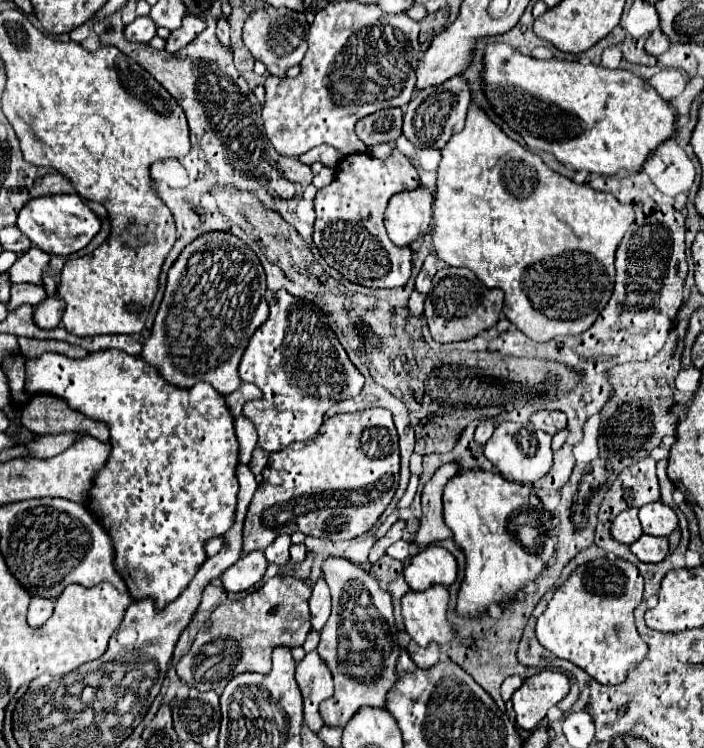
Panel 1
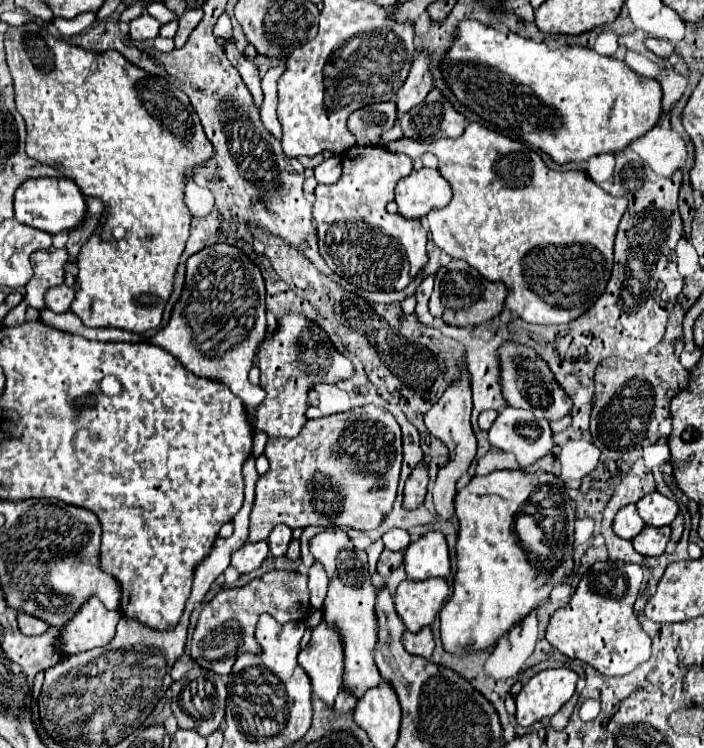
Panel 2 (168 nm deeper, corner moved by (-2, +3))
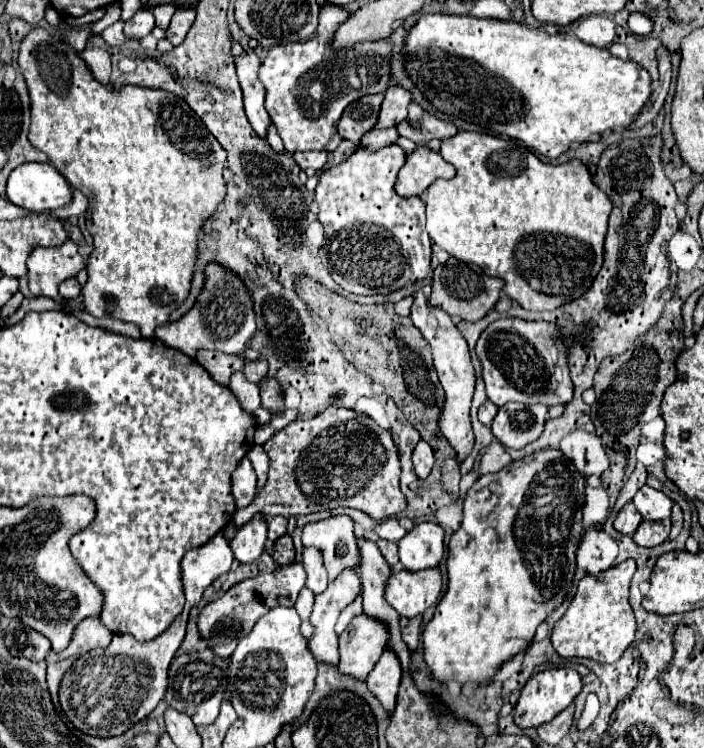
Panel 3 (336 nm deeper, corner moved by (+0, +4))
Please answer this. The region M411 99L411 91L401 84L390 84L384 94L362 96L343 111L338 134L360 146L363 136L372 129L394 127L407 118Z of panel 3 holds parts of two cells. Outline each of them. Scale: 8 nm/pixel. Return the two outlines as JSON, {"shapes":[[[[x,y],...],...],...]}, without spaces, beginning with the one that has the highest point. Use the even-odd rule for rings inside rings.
{"shapes":[[[[390,84],[384,91],[384,98],[379,110],[379,119],[376,128],[389,128],[397,126],[408,114],[408,106],[412,102],[409,89],[401,84]]],[[[384,94],[360,97],[345,108],[338,121],[338,134],[360,146],[363,136],[376,128]]]]}

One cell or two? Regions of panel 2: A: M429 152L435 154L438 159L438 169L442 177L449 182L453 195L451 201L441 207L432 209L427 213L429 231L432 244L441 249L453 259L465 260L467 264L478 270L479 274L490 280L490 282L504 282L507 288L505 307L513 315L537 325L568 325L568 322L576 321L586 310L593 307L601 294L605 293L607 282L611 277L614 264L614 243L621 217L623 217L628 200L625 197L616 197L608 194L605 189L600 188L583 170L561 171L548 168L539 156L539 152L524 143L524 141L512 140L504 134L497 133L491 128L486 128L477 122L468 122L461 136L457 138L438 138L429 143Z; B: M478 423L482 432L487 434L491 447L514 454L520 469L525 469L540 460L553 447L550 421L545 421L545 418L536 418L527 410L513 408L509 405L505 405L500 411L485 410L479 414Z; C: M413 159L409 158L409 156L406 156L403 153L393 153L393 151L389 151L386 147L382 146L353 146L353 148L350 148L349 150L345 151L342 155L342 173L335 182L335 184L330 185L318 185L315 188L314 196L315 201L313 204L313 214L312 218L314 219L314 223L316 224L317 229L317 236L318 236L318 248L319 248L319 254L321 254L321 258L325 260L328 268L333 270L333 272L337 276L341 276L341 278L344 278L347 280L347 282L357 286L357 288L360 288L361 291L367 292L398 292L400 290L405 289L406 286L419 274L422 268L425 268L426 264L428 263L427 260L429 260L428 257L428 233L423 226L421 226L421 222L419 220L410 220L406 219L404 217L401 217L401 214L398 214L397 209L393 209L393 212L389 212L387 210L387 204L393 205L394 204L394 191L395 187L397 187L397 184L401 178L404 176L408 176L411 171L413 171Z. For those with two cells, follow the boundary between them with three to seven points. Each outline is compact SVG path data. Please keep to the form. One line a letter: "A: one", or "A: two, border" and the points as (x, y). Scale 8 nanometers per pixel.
A: one
B: two, border (499, 411), (492, 422), (487, 433)
C: one

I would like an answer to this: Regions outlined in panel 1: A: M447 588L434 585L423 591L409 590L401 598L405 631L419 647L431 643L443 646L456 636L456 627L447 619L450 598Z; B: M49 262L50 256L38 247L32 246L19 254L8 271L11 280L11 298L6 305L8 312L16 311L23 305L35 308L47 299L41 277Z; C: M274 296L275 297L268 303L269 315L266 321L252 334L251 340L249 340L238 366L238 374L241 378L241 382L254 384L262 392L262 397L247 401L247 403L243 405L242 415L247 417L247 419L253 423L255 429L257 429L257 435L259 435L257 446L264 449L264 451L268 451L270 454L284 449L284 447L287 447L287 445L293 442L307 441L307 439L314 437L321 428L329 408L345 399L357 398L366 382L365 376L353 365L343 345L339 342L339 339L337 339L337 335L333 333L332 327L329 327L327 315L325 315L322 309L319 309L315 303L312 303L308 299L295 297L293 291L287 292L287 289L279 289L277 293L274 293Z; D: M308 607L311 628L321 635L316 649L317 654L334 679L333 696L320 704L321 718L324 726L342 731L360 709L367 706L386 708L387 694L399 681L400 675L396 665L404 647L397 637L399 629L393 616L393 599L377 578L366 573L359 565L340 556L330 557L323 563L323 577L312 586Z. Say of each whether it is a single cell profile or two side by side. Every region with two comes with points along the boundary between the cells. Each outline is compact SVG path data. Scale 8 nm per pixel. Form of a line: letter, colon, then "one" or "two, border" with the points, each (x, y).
A: one
B: two, border (11, 284), (28, 282), (41, 285)
C: one
D: two, border (323, 576), (329, 590), (331, 607), (328, 618), (320, 632)

